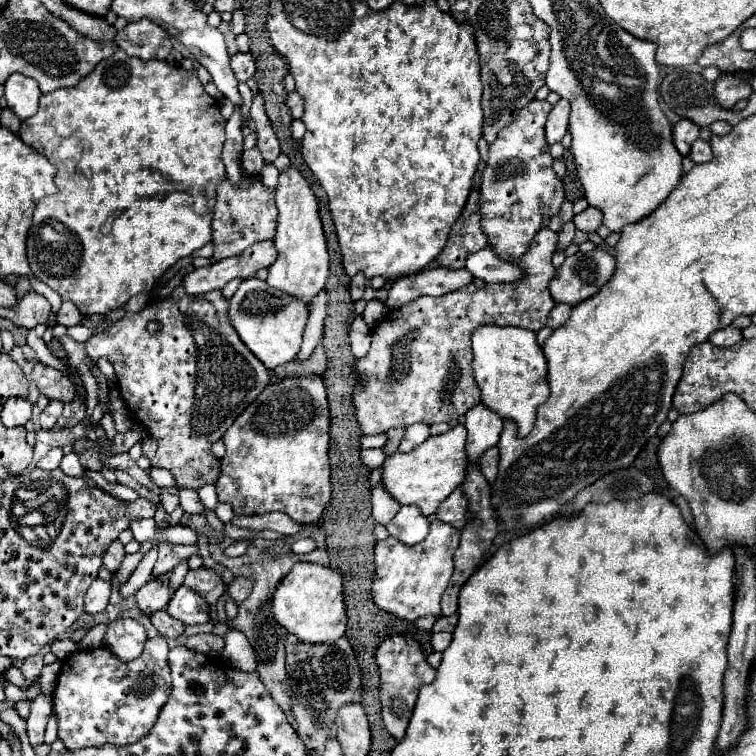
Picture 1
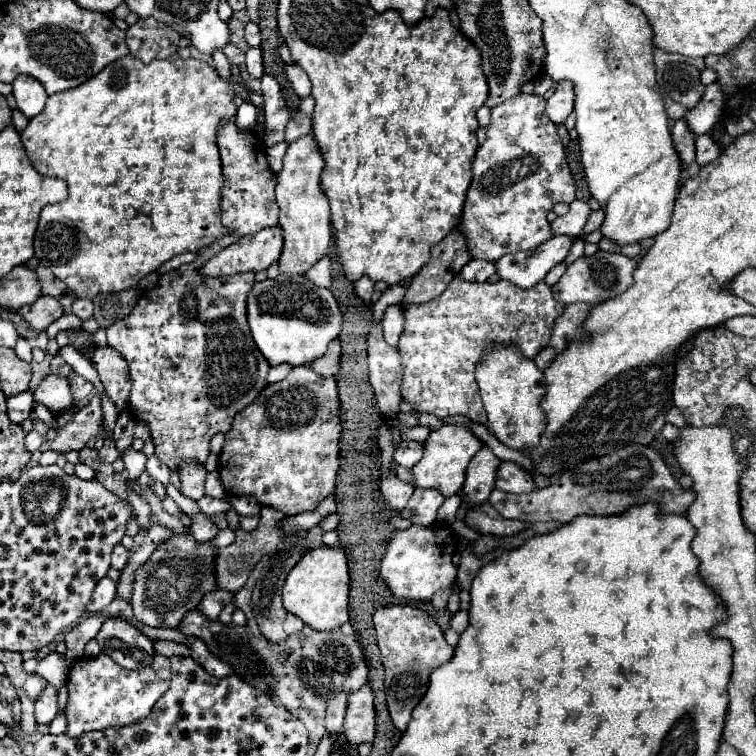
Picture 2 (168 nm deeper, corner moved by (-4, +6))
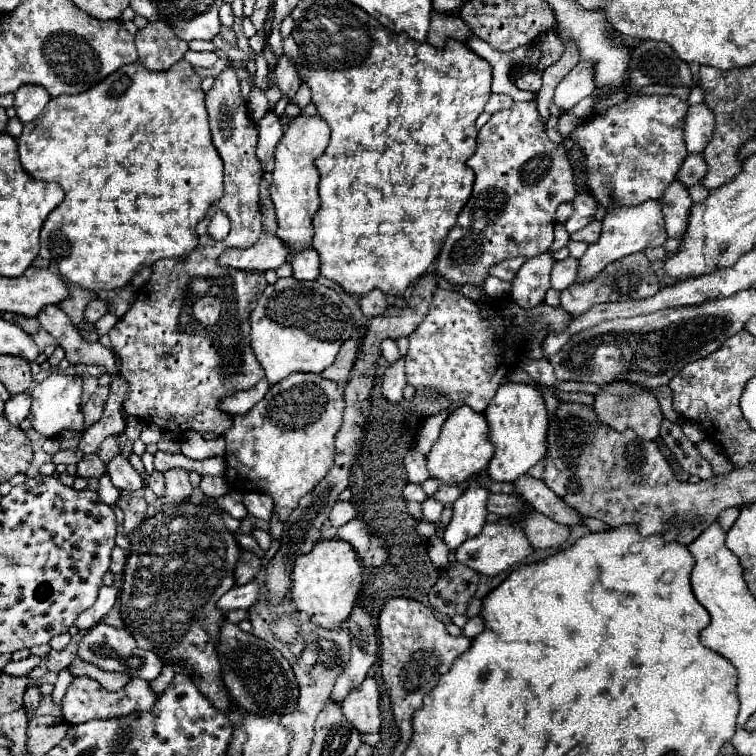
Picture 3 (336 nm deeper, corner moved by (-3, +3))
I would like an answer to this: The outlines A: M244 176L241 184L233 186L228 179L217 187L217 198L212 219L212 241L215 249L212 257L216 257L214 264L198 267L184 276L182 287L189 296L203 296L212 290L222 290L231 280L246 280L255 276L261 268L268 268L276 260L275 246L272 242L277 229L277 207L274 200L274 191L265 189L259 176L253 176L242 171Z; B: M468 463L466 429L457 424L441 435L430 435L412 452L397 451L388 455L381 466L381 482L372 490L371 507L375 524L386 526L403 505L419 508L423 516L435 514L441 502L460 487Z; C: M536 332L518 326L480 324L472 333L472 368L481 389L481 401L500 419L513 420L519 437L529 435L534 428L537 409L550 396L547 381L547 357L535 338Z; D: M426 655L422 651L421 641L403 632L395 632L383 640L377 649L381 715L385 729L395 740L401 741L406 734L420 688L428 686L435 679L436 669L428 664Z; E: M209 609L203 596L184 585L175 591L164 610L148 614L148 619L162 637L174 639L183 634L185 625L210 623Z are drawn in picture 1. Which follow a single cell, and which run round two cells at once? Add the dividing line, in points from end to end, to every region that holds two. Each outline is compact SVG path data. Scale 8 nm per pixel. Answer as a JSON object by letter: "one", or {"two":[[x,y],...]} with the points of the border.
{"A":{"two":[[271,241],[269,239],[256,241],[239,253],[232,256],[222,256],[216,261]]},"B":{"two":[[380,482],[380,485],[400,506]]},"C":"one","D":"one","E":{"two":[[163,610],[174,617],[184,625]]}}

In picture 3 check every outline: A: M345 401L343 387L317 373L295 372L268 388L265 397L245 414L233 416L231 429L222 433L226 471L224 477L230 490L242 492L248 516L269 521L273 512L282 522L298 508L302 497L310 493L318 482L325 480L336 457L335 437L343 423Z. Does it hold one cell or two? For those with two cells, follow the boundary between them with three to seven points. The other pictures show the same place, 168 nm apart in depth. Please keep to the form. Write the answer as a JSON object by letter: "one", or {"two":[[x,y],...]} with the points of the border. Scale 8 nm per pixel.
{"A":{"two":[[242,493],[250,490],[265,492],[272,499],[273,511]]}}

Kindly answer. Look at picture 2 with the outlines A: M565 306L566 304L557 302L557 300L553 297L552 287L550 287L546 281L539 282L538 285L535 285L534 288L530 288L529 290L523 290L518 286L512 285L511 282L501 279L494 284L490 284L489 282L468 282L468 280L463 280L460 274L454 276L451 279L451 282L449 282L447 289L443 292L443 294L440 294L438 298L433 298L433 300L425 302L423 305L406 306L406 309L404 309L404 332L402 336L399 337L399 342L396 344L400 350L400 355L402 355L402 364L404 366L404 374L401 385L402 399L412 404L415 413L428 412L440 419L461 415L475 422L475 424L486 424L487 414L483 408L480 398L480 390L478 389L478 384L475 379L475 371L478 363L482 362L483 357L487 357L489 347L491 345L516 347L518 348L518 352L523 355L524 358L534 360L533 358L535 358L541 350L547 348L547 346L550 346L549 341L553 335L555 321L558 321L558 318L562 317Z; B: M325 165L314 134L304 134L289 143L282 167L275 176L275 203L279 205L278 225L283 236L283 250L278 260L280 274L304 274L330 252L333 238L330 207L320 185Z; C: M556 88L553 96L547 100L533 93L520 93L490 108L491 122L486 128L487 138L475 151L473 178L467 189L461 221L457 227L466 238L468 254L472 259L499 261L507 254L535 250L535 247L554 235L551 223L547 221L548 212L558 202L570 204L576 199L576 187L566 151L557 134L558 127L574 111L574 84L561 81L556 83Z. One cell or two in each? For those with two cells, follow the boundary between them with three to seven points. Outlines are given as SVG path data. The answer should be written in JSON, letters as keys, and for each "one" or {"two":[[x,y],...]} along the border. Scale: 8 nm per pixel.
{"A":"one","B":"one","C":{"two":[[546,100],[545,111],[557,127]]}}

